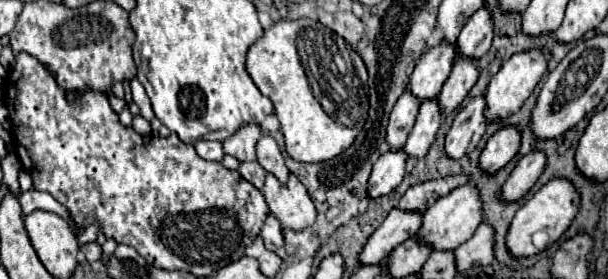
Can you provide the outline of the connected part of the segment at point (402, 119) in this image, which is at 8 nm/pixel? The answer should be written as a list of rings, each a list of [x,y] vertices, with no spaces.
[[[405,90],[397,100],[395,108],[391,110],[387,124],[387,144],[391,152],[395,152],[395,148],[403,148],[407,134],[415,124],[417,112],[419,112],[419,100],[409,90]]]

